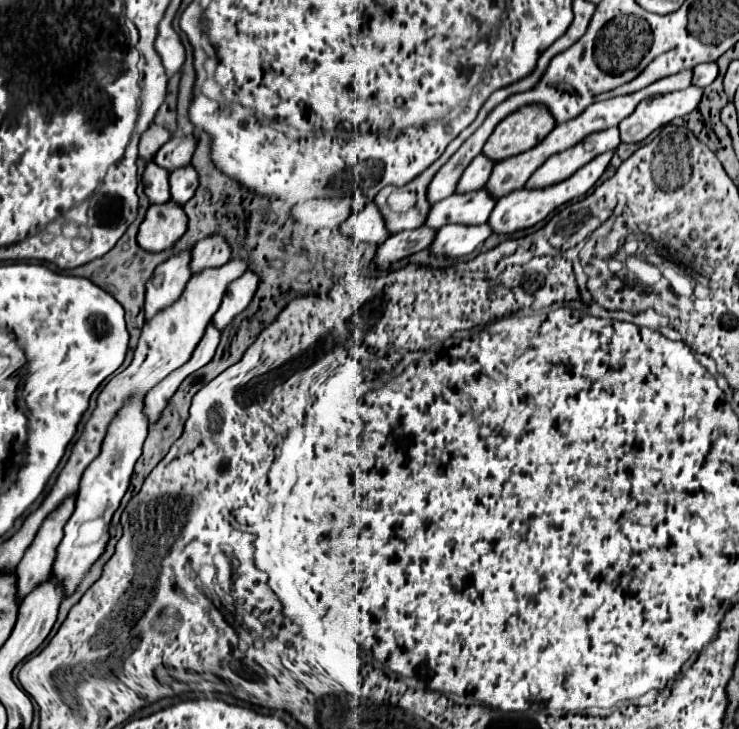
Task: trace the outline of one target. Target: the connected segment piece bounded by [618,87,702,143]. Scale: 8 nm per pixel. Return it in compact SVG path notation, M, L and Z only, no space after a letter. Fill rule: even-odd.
M688 87L674 93L654 95L644 99L632 115L628 115L620 125L622 143L640 143L658 127L670 123L676 117L684 117L696 109L700 103L702 89Z

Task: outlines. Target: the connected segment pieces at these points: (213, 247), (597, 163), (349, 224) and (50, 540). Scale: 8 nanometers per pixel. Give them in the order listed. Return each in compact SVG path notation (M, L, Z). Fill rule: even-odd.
M212 235L210 239L202 239L194 245L190 271L192 275L198 275L204 269L222 267L228 261L230 261L230 247L226 247L224 239L218 239L218 235Z
M608 151L608 153L602 153L598 157L594 157L590 163L586 163L584 167L580 167L572 177L568 177L566 181L562 183L556 183L552 187L546 187L546 189L518 189L506 197L502 197L496 207L492 209L490 217L488 217L488 225L492 229L494 235L510 235L510 233L516 233L516 231L524 231L524 229L530 229L534 227L536 223L544 221L556 207L572 201L572 199L578 199L582 195L588 193L590 187L594 187L594 183L600 179L600 175L604 173L604 169L608 167L610 159L612 159L614 151Z
M366 203L362 211L354 211L342 225L340 231L356 241L364 243L382 243L382 239L388 239L386 227L382 227L382 217L378 215L378 209L374 203Z
M68 499L66 503L62 503L62 507L58 507L58 511L54 511L54 515L50 515L50 519L46 519L42 531L38 533L38 539L34 539L30 551L26 551L22 565L18 565L16 571L18 603L22 603L38 585L50 579L56 547L60 545L64 535L62 527L70 519L72 511L74 511L74 499Z

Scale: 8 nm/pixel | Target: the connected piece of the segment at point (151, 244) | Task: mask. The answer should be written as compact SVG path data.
M174 201L150 205L138 231L138 245L150 253L166 251L186 233L186 225L186 213L180 205L174 205Z

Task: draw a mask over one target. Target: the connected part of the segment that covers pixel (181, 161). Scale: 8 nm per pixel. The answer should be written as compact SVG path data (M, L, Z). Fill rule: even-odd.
M172 137L158 149L152 161L158 167L164 167L166 171L180 169L186 167L186 163L190 163L194 147L196 147L196 137Z

